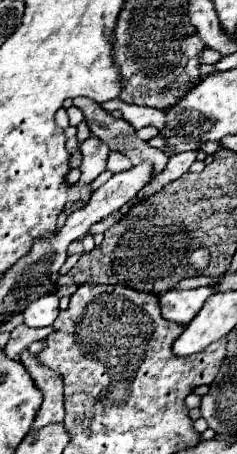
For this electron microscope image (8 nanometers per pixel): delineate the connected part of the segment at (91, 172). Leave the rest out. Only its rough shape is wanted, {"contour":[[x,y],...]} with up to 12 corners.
{"contour":[[98,137],[82,145],[81,177],[92,183],[104,169],[108,147]]}

